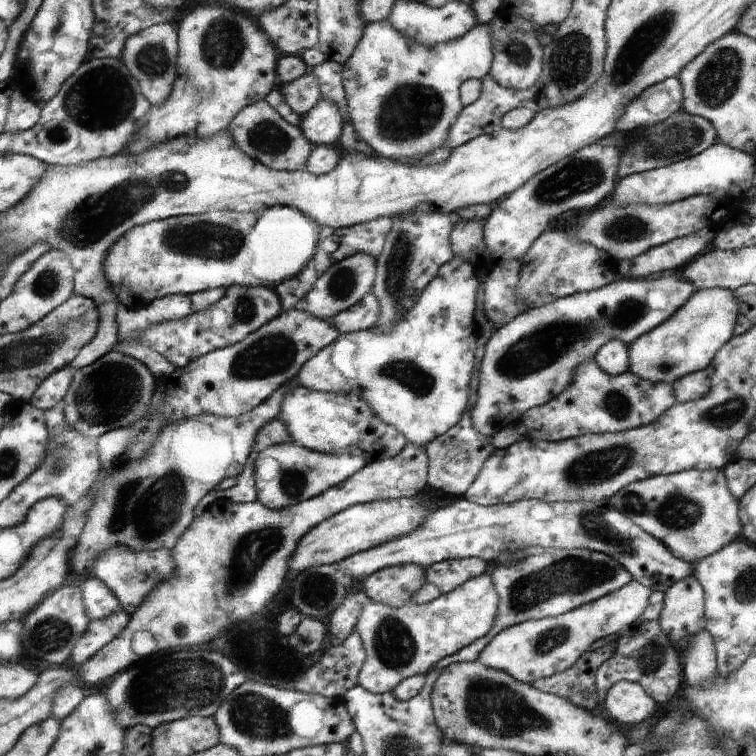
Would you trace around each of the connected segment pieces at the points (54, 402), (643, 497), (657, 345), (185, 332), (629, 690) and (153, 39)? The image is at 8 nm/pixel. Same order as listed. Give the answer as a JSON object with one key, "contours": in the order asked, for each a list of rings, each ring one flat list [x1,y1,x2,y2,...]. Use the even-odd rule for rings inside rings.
{"contours":[[[71,365,55,372,50,378,47,378,46,382,43,382,31,402,45,411,63,405,74,374,75,370]],[[690,469,648,477,619,490,608,504,627,515,648,534,655,535,670,548,673,555,688,563,702,561,742,536,738,500,732,494,722,469]],[[698,289,686,305,629,346,629,371,654,383,673,383,707,368,716,353,735,336,740,304,728,289]],[[229,286,226,294,203,312,193,312,179,321,162,322,147,330,144,342,175,367,184,368,192,360,216,349,242,342,250,333,262,328,283,312,279,296,268,287]],[[618,681,606,692,604,708,616,724,628,728,648,723,656,712,656,701,640,683]],[[168,22,155,24,135,34,127,41,120,59,135,76,139,88,151,106,160,106,174,92,174,81,178,78,178,40,176,28]]]}

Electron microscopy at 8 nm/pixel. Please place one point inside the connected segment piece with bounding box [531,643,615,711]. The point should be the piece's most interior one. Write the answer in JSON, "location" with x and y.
{"location":[577,684]}

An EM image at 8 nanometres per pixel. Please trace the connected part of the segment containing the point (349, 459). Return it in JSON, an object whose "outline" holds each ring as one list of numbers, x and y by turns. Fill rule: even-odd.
{"outline":[[292,442,270,446,259,454,255,462,255,478,258,484,256,501,272,510,287,509,342,484,367,463,362,450,339,450,326,454]]}

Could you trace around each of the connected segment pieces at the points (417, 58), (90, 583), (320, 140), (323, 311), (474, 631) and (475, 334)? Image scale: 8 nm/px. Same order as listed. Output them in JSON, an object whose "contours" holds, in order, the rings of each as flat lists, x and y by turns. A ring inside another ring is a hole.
{"contours":[[[388,20,367,23,363,40,352,53,351,60,343,64,343,84,350,122,360,140,366,142,375,154,395,161,400,161,400,158,426,157,444,145,455,122,462,116,461,88,464,82,486,77,491,72,493,60,494,39,490,23,477,24,462,38,438,46,414,42,406,34,400,34]],[[96,577,86,578,79,585,82,598,84,598,84,606,87,607,88,618,100,619,110,618,112,614,120,612,119,599,115,593]],[[322,98,314,109,301,117,299,127,312,144,330,146,343,134,343,115,335,103]],[[354,254,332,264,312,286,312,290,304,296,300,306,308,314,319,319,328,319,335,314,348,310,351,306,358,305,364,297,374,288,376,273,378,272,377,260,368,254]],[[488,572,471,578,458,589,442,593,428,604,412,603,396,608,370,600,360,612,355,627,366,654,356,685,372,694,391,693,402,680,416,674,427,675,442,658,487,636,496,618,498,603,498,594]],[[452,257,423,290,416,306,412,306,412,310,408,310,408,314,396,326,392,326,388,332,368,329,341,335,299,370,296,383,311,391,324,393,342,394,358,390,367,399,368,406,372,406,372,410,376,410,384,422,396,426,407,442,426,446,458,424,462,414,469,411,470,382,480,331,474,315,481,288,477,266,464,258]]]}

